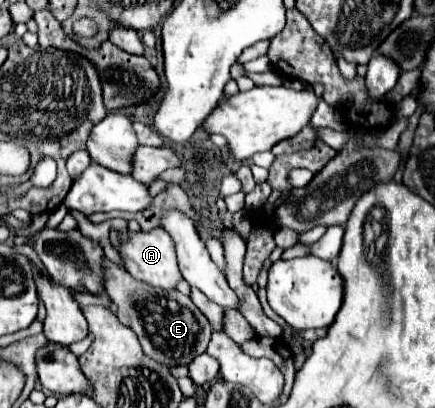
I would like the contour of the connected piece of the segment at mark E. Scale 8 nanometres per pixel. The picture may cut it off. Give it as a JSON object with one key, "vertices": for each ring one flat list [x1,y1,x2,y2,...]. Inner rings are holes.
{"vertices":[[102,258,102,272,104,290,118,304,118,320,136,332,146,356,164,366,188,366,194,356,206,350,206,344,210,342,212,334,210,322,188,296,178,290,168,290,166,294,162,288,154,288,146,282,140,282,130,276,124,266,108,258]]}

